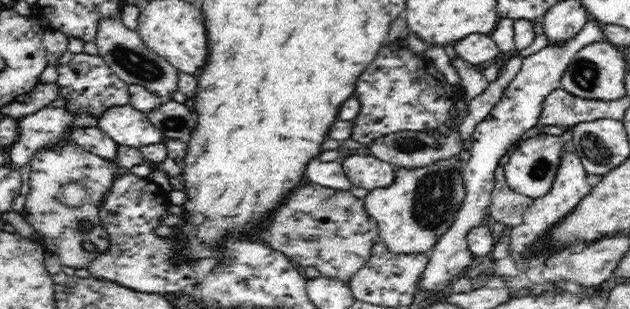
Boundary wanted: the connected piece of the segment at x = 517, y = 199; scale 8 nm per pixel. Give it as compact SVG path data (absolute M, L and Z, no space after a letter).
M500 165L495 172L495 188L488 206L489 216L497 223L513 229L523 224L525 211L533 203L533 199L511 190L504 174L504 167Z

